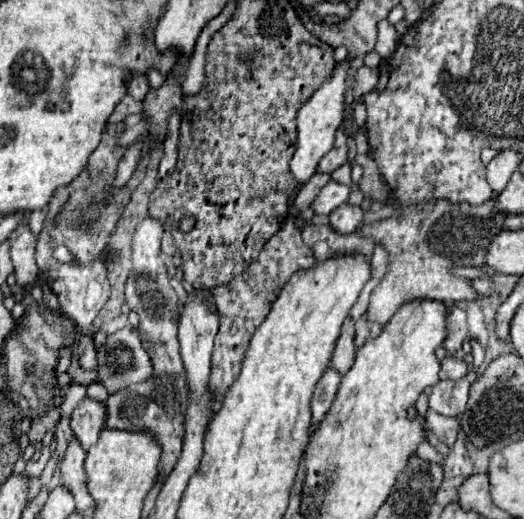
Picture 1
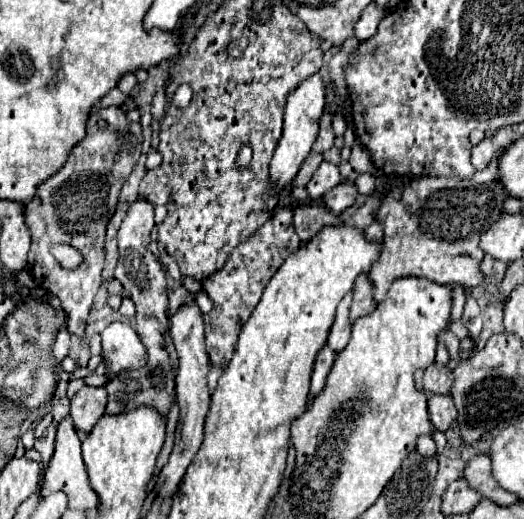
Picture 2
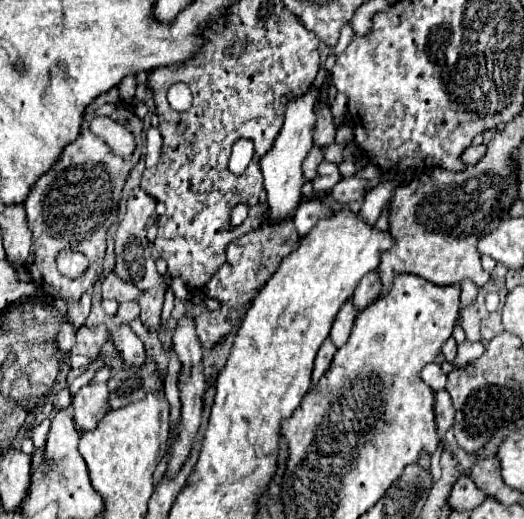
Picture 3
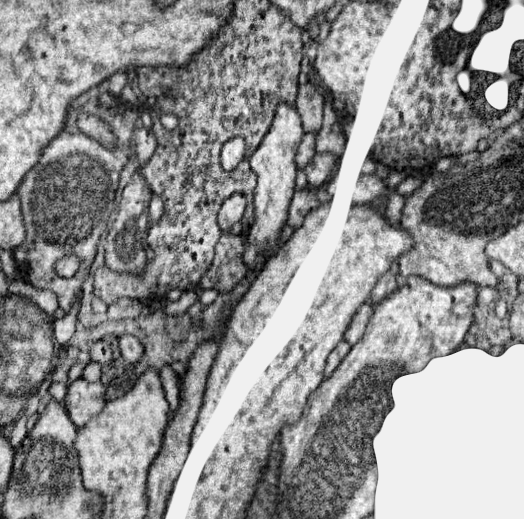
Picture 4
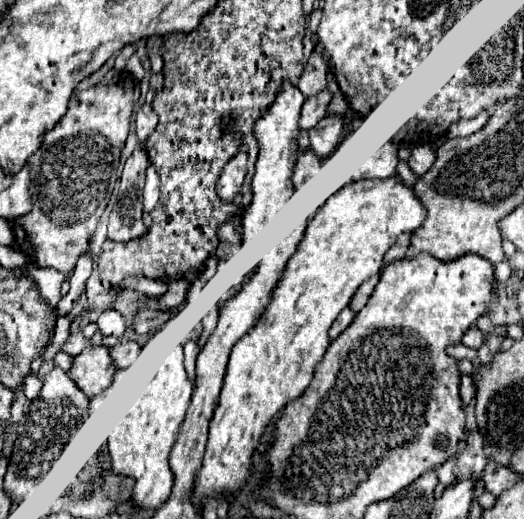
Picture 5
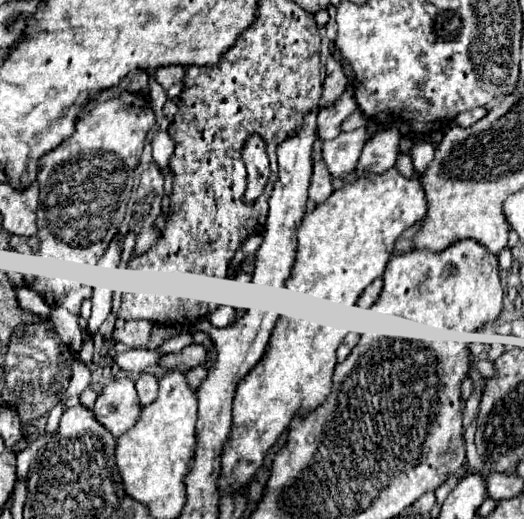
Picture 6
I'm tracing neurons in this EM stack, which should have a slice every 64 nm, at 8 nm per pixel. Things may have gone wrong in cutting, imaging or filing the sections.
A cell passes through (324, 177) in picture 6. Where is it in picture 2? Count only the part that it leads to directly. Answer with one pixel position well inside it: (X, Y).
(308, 221)

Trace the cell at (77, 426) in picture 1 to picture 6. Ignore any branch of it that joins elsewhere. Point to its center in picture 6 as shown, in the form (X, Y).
(118, 408)

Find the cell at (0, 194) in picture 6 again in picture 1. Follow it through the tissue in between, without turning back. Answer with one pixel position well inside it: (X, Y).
(24, 242)

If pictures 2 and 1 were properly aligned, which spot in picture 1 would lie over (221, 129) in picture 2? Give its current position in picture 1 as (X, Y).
(232, 141)

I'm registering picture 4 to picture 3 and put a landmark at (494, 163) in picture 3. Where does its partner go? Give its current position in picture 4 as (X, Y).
(499, 165)

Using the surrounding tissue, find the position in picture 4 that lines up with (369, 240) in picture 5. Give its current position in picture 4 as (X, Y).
(364, 266)

